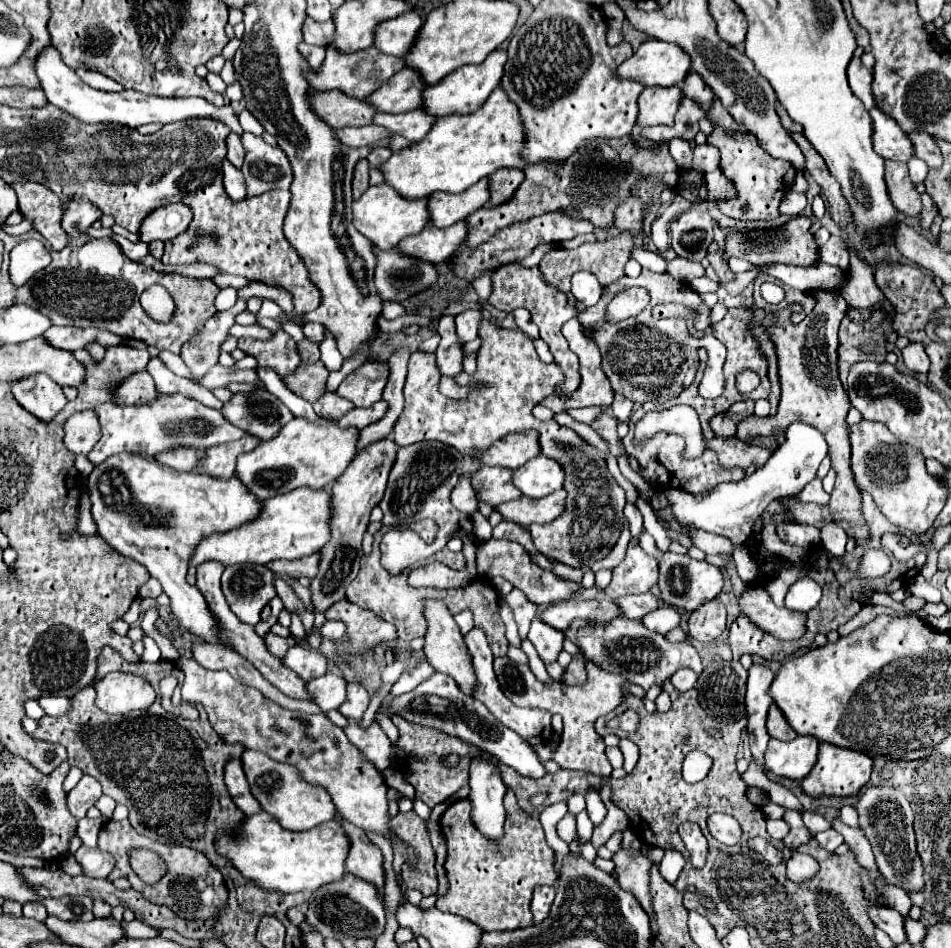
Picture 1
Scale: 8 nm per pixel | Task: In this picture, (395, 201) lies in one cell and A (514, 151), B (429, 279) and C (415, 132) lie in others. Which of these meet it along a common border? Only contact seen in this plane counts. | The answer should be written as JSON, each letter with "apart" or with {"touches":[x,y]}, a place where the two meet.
{"A":{"touches":[401,194]},"B":{"touches":[383,248]},"C":"apart"}

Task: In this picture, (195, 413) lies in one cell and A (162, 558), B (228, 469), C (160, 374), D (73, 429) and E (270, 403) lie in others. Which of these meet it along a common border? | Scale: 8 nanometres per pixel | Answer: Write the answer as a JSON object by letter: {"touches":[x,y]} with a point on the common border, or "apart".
{"A":{"touches":[123,452]},"B":{"touches":[226,442]},"C":{"touches":[193,398]},"D":{"touches":[100,431]},"E":{"touches":[231,422]}}

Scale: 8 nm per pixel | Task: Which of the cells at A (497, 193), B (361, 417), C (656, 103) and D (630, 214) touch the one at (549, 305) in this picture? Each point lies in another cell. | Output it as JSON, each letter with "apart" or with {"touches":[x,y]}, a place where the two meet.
{"A":"apart","B":"apart","C":"apart","D":"apart"}

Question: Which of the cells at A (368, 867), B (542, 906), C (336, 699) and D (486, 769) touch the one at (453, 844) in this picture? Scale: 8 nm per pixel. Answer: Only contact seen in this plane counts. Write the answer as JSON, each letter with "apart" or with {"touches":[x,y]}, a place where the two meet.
{"A":"apart","B":{"touches":[531,899]},"C":"apart","D":{"touches":[480,829]}}

